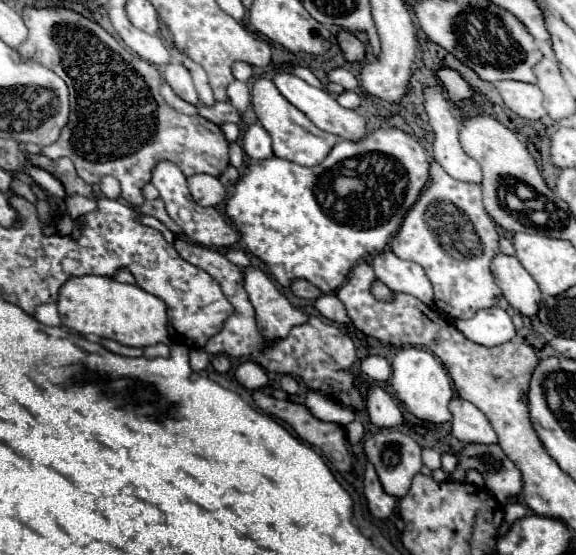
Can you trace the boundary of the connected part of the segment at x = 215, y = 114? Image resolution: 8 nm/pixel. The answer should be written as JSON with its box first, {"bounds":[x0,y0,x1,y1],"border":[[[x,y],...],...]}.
{"bounds":[197,102,241,124],"border":[[[215,102],[213,106],[199,106],[197,114],[207,118],[213,124],[223,124],[223,122],[241,124],[241,116],[235,112],[235,108],[229,102]]]}

